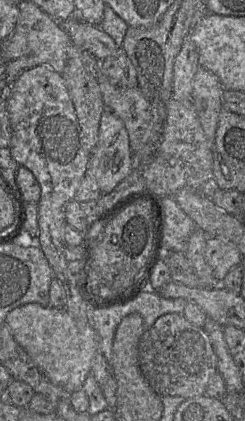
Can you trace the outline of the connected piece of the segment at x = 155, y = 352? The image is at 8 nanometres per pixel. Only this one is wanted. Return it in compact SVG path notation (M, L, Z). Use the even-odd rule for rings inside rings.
M178 313L162 315L146 329L138 344L138 362L143 375L161 397L169 395L189 399L204 395L210 378L218 371L217 356L204 328L193 325Z

